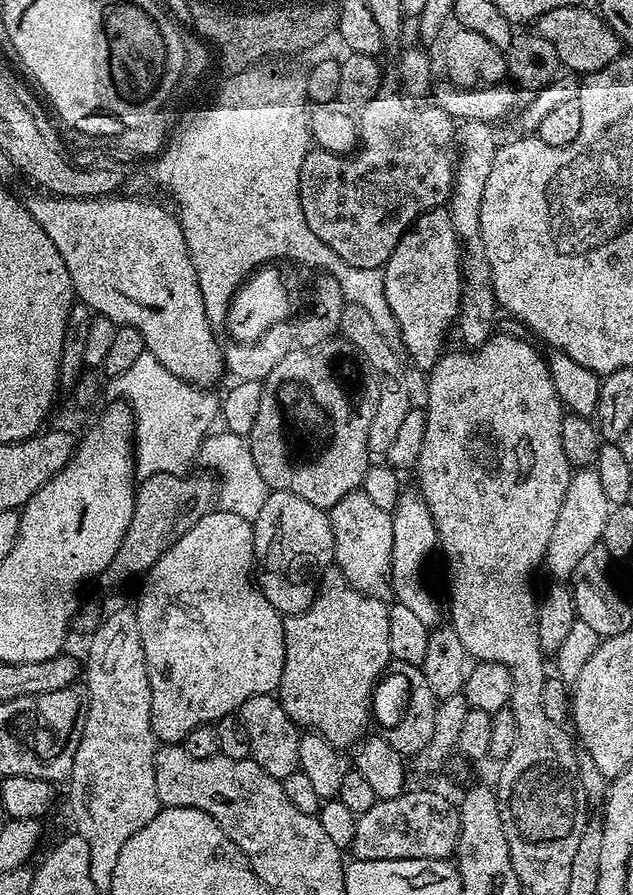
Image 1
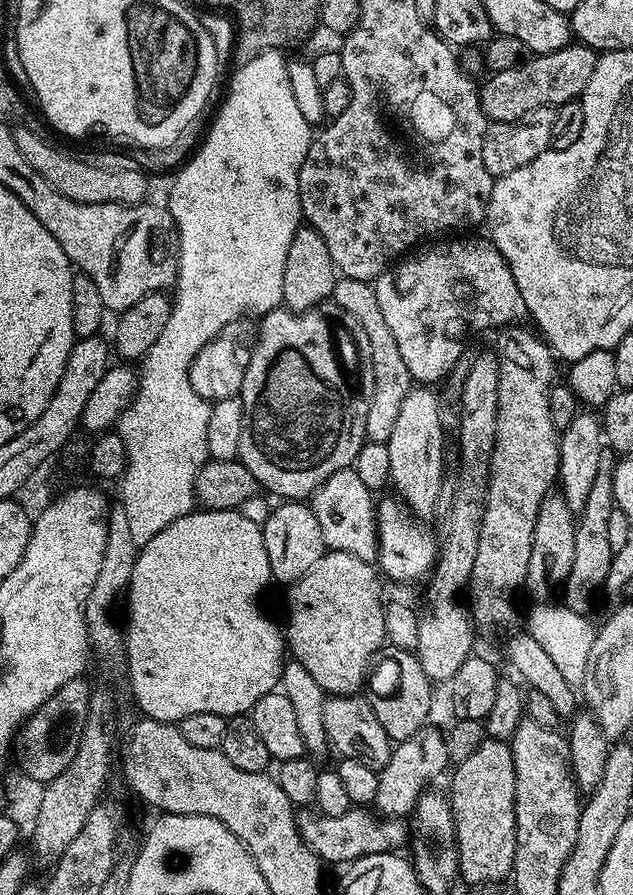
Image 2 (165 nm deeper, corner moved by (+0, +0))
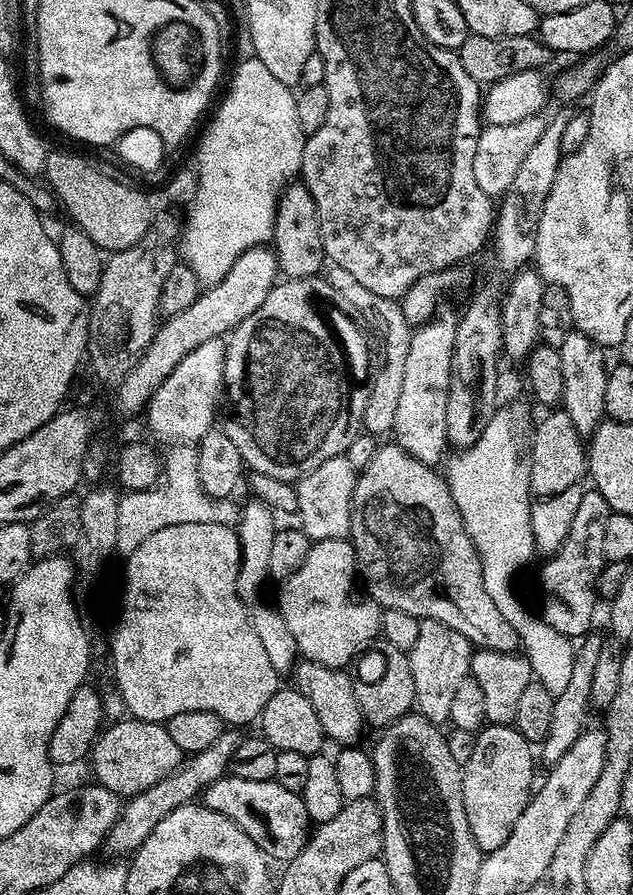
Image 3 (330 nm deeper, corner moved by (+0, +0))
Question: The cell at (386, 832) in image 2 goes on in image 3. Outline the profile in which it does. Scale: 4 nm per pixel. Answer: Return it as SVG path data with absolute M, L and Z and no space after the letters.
M226 774L204 788L202 803L205 808L230 818L230 822L234 822L234 826L238 826L238 830L242 830L242 834L246 834L246 838L250 838L250 842L254 842L272 862L294 859L304 849L310 835L303 795L286 790L286 786L278 786L274 779L254 782L250 778Z

